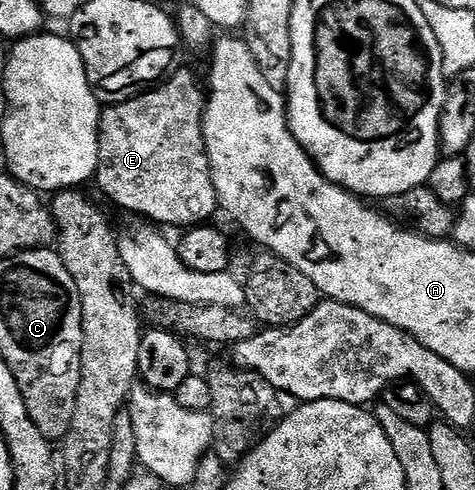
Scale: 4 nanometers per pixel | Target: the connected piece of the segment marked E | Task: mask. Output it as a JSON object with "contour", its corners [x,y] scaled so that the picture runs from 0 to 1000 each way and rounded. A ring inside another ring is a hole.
{"contour":[[[371,149],[366,157],[358,161],[358,165],[354,165],[349,171],[337,173],[333,180],[320,180],[299,192],[291,192],[291,196],[286,196],[284,200],[272,202],[269,208],[227,214],[223,222],[215,227],[213,239],[208,243],[208,353],[204,357],[204,373],[208,371],[211,384],[217,386],[219,400],[225,404],[236,404],[236,408],[242,410],[244,416],[251,418],[253,424],[259,429],[278,429],[278,433],[284,437],[303,437],[305,443],[320,445],[322,451],[337,453],[337,457],[343,461],[385,461],[383,465],[408,465],[421,457],[436,457],[446,451],[444,443],[451,441],[453,429],[457,437],[461,402],[455,400],[453,386],[448,384],[448,367],[444,365],[444,337],[440,335],[440,327],[436,324],[436,304],[432,302],[432,286],[427,284],[427,229],[432,222],[432,192],[429,186],[423,182],[423,176],[423,186],[419,186],[419,176],[415,169],[411,169],[411,159],[406,153],[375,151],[377,149]]]}

